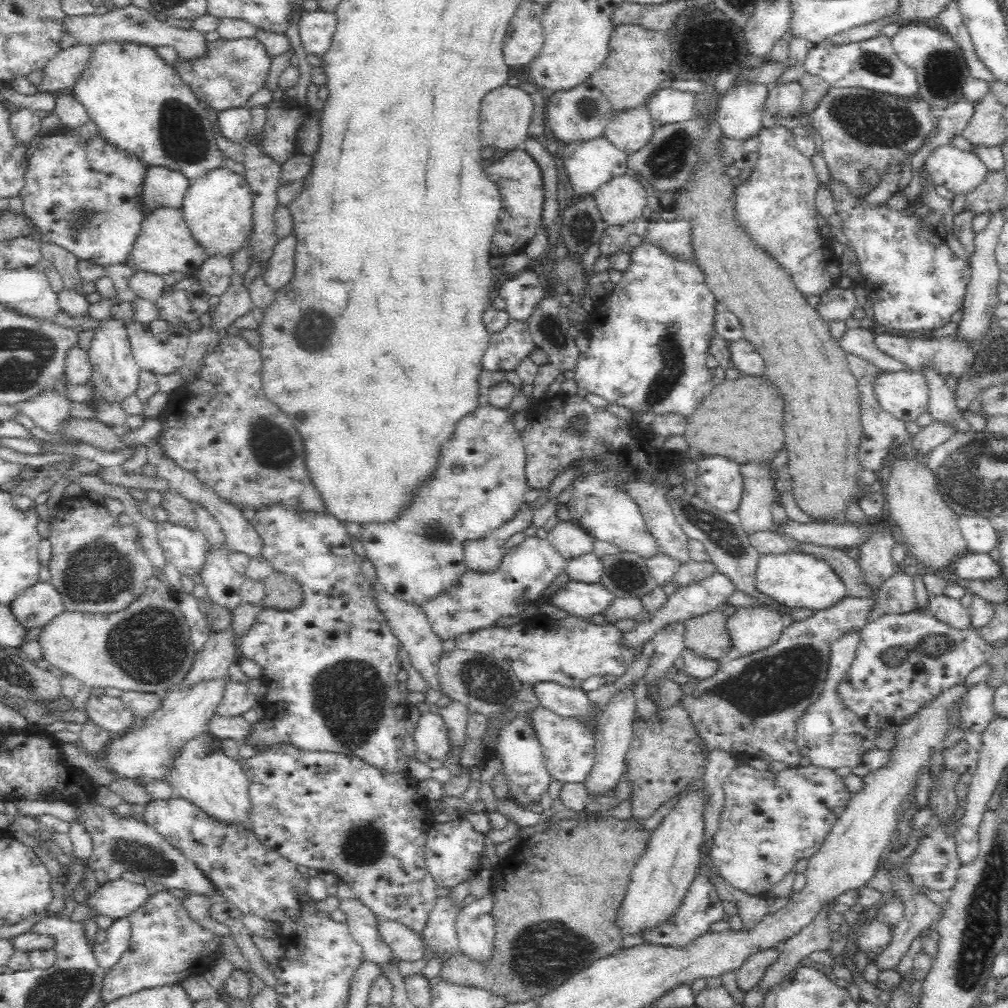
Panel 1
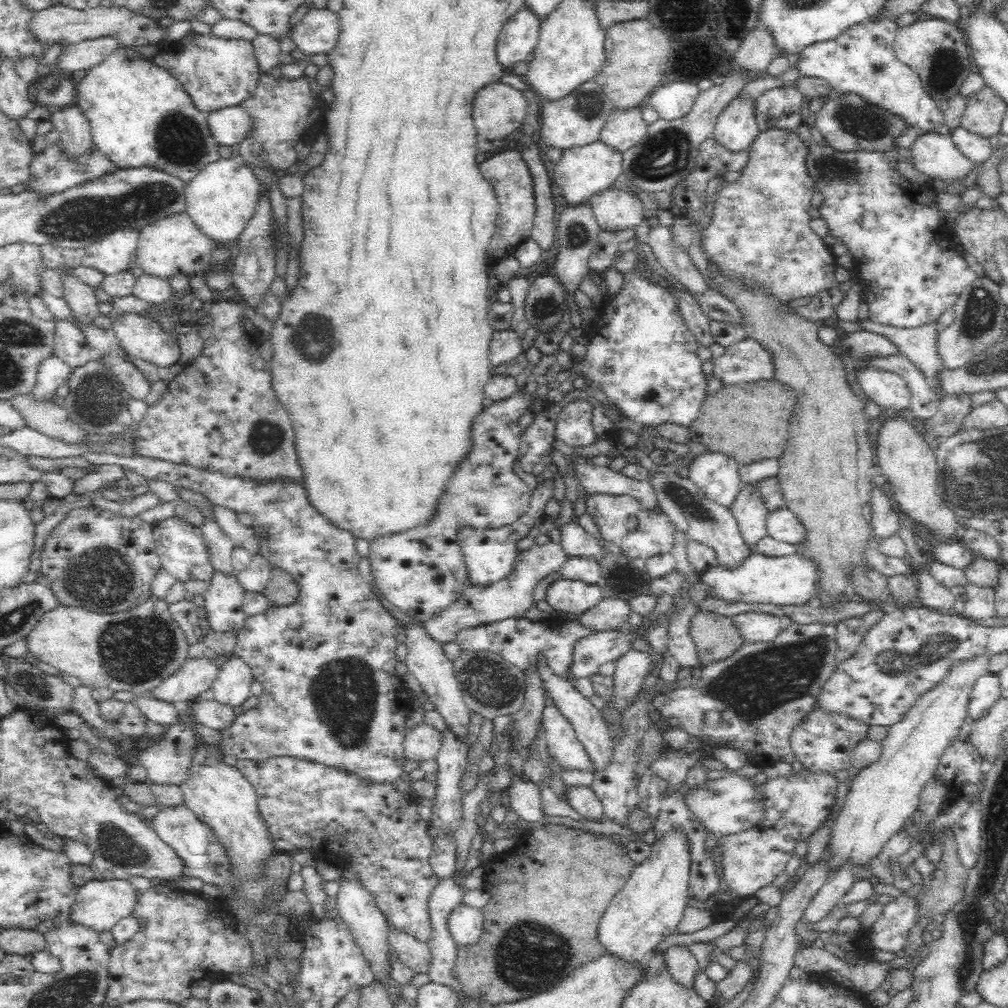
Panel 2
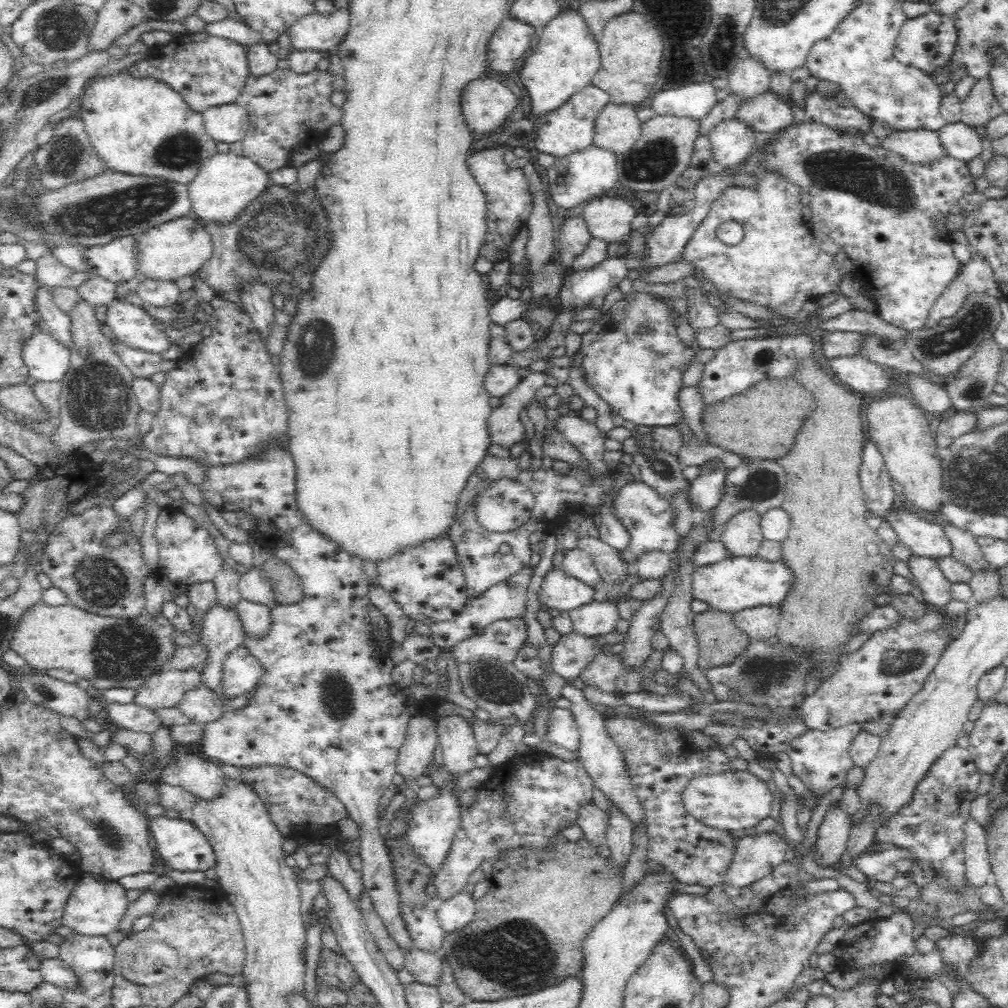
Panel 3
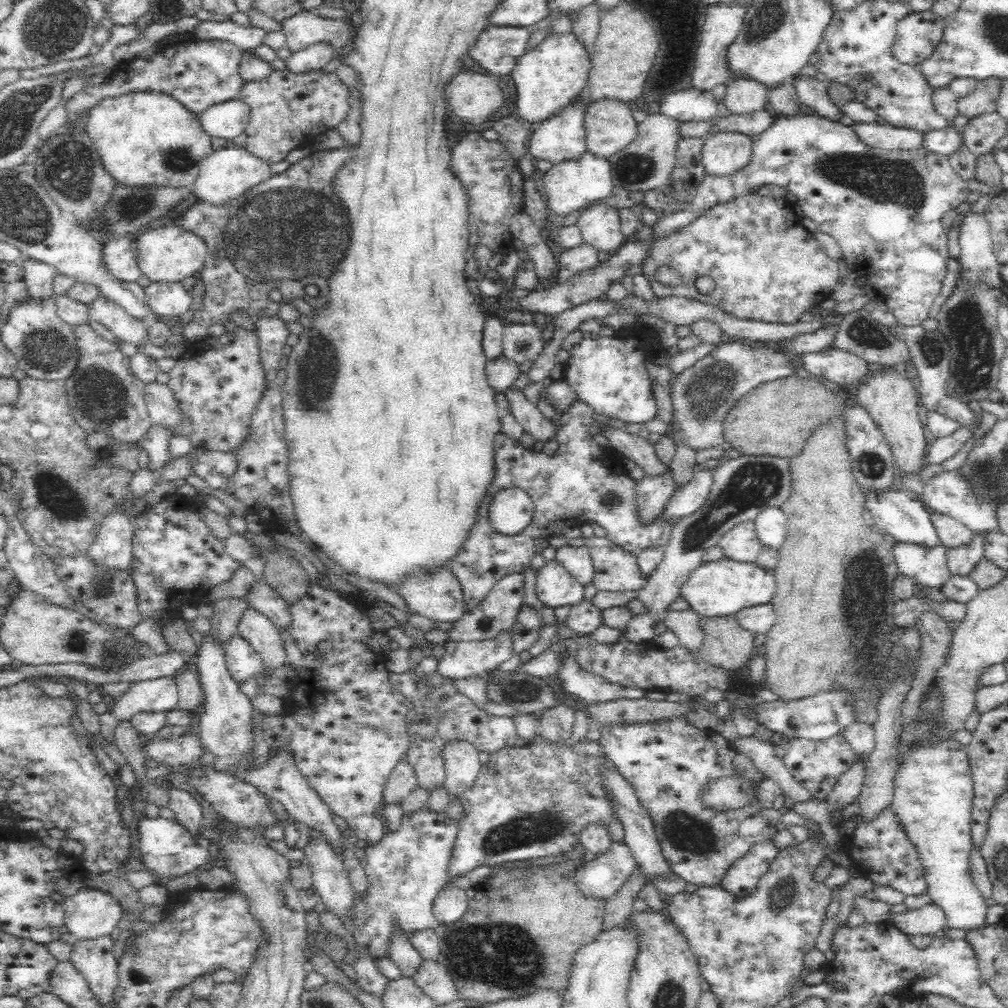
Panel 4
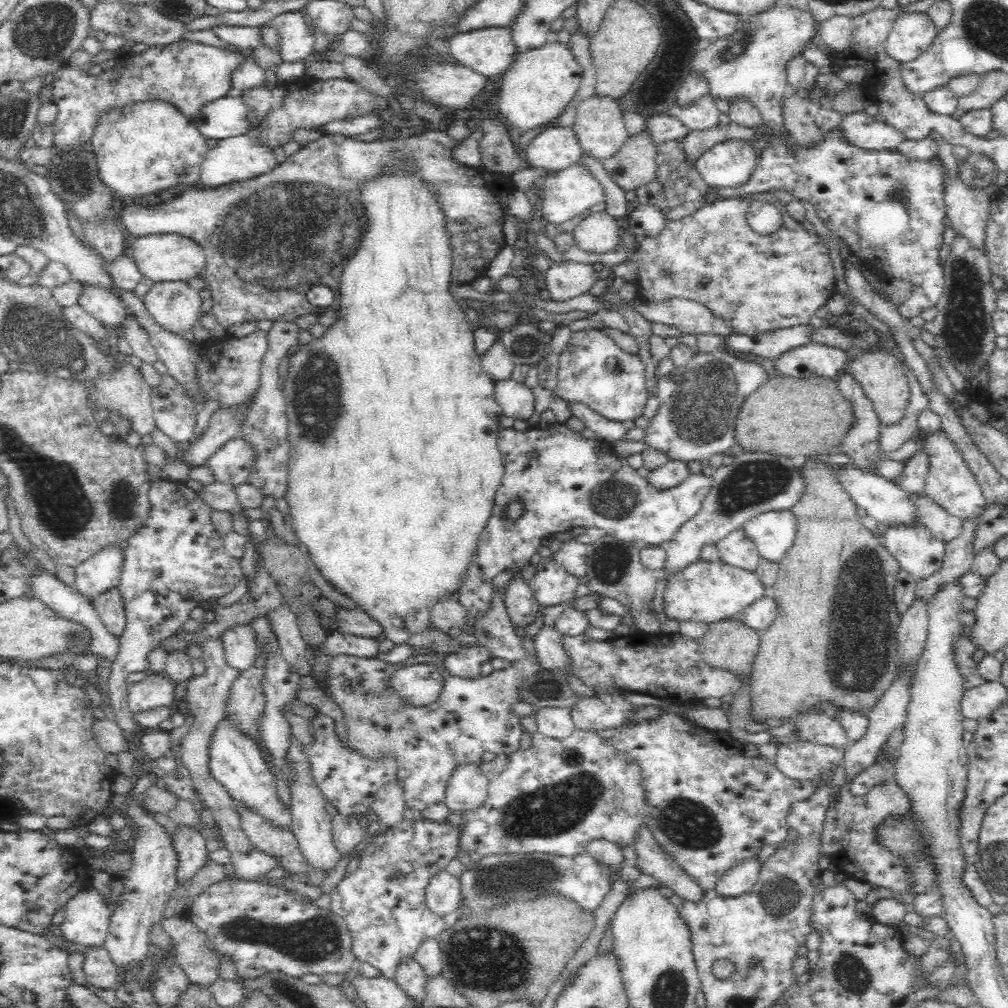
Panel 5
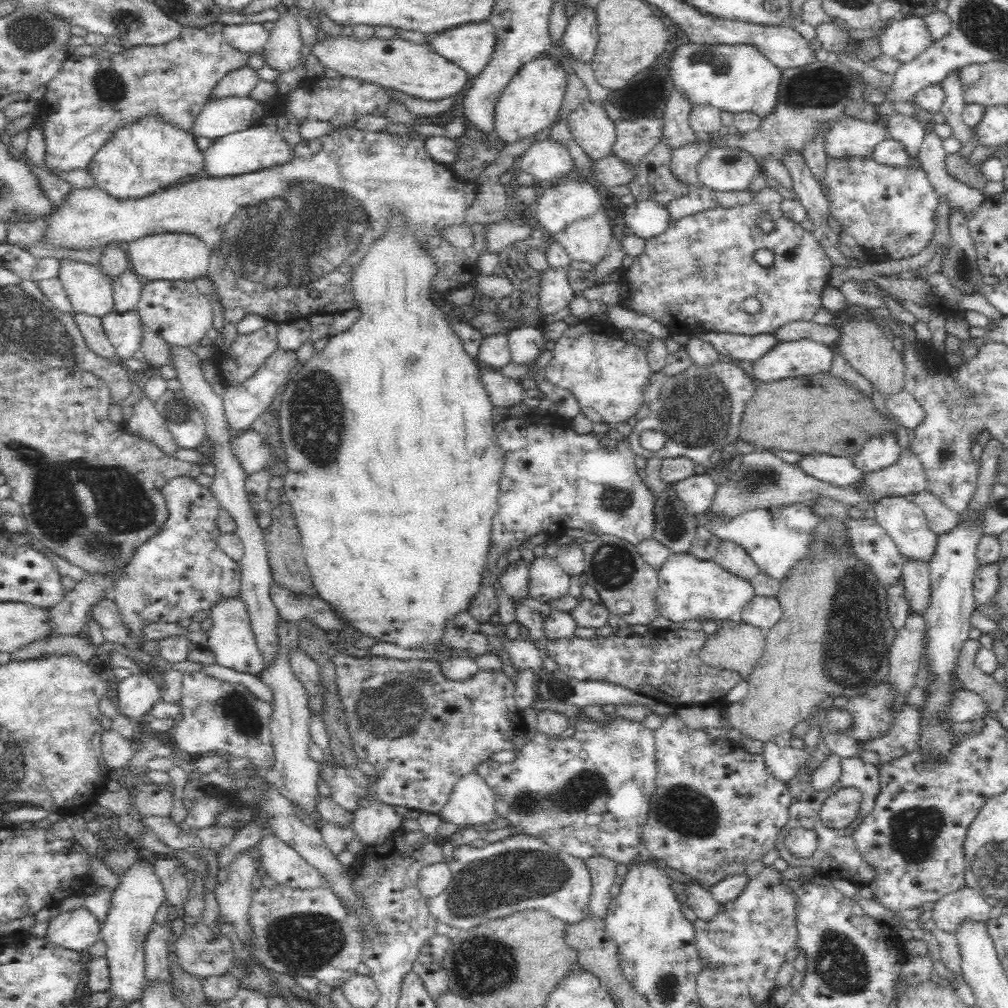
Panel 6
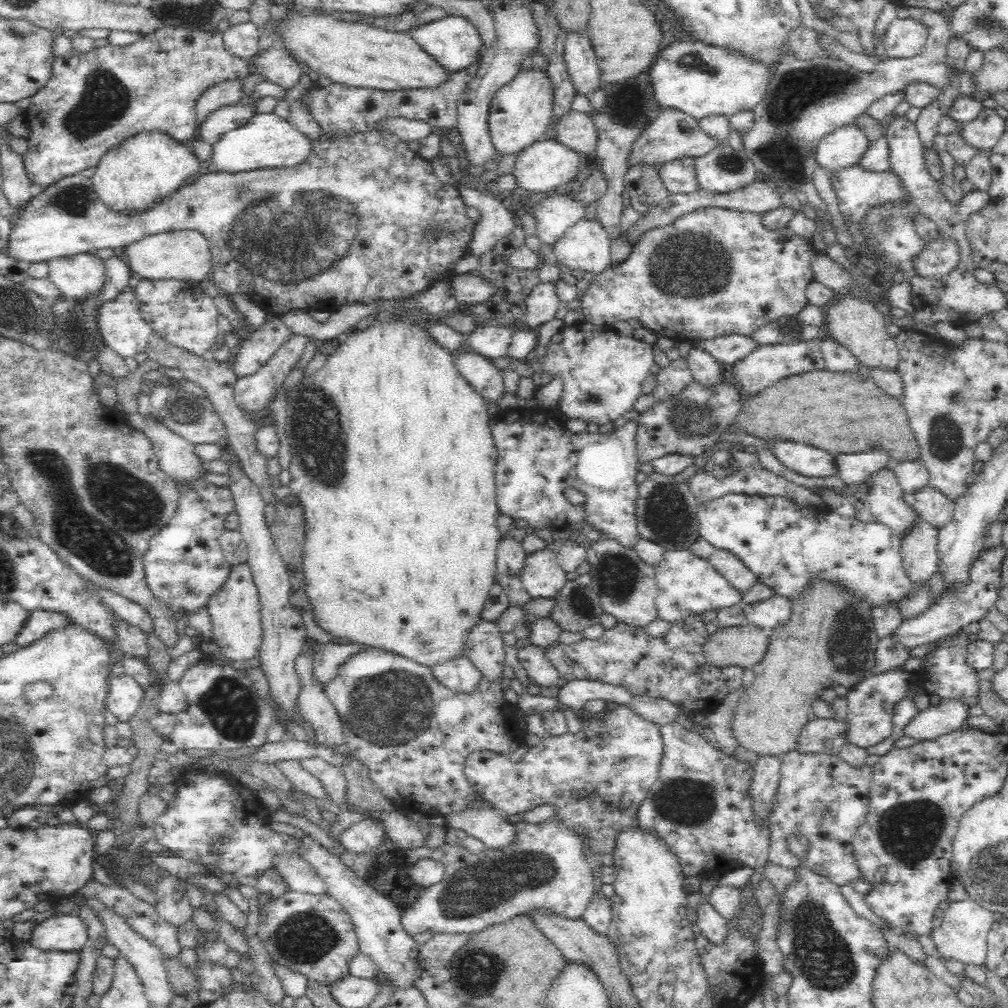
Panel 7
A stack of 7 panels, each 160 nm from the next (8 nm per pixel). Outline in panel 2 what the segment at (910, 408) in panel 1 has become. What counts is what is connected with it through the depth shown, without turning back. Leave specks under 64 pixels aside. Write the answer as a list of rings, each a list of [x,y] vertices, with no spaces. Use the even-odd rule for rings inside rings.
[[[866,366],[856,370],[856,382],[882,409],[903,415],[911,408],[913,395],[900,375]]]

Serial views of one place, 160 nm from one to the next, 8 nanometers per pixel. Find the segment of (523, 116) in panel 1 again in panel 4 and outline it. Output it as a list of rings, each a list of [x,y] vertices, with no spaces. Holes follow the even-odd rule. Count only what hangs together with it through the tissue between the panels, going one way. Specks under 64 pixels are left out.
[[[465,69],[454,76],[445,91],[452,114],[477,130],[485,128],[490,118],[504,106],[500,82],[490,74]]]

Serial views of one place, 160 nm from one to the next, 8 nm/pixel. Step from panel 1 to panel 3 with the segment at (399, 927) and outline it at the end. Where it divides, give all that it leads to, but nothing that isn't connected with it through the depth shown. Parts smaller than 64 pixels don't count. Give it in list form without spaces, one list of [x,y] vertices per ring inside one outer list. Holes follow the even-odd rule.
[[[412,944],[403,951],[405,956],[405,969],[414,975],[416,982],[436,985],[441,973],[441,960],[438,953],[422,950]]]

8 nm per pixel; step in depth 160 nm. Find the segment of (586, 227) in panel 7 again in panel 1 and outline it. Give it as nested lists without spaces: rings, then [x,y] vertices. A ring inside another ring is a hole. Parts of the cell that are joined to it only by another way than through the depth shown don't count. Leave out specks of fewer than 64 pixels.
[[[630,171],[611,178],[592,195],[602,219],[609,225],[626,224],[642,215],[642,211],[651,205],[646,190],[638,180],[634,180]]]

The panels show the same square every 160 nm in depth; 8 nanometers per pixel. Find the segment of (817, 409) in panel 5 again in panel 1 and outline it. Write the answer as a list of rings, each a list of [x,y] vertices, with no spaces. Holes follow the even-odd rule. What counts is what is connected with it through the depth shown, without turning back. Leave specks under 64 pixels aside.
[[[765,376],[715,381],[710,393],[687,416],[684,436],[689,448],[707,456],[724,456],[738,462],[768,462],[782,448],[782,398]],[[754,388],[754,390],[752,390]],[[752,392],[752,398],[750,398]],[[750,402],[750,410],[748,410]]]

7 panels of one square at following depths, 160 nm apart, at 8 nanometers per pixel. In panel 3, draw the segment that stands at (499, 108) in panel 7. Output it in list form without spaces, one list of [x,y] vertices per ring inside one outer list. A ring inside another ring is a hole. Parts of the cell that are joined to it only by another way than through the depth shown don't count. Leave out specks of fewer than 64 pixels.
[[[566,8],[539,30],[540,40],[519,72],[530,97],[532,112],[538,116],[562,106],[570,96],[590,84],[602,63],[598,39],[579,10]]]

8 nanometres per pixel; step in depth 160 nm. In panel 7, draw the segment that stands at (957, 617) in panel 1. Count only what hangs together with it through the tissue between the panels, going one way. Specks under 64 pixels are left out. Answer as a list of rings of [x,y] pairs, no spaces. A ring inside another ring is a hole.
[[[890,466],[874,472],[869,478],[872,490],[864,502],[873,519],[890,528],[897,538],[904,539],[918,524],[918,511],[904,501],[904,492]]]

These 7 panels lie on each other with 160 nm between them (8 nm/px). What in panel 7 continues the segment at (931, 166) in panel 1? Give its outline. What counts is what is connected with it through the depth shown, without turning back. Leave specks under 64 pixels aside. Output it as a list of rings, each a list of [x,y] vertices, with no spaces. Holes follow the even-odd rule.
[[[853,123],[826,134],[818,142],[816,162],[831,173],[860,163],[869,145],[865,131]]]

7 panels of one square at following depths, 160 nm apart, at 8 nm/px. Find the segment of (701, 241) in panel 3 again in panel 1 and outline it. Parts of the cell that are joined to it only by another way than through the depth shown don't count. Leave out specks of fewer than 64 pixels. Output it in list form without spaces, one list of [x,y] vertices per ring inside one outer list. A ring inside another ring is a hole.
[[[785,126],[763,127],[759,130],[760,142],[758,148],[758,162],[752,168],[751,175],[740,182],[736,190],[736,213],[738,219],[744,222],[752,234],[752,238],[764,246],[776,260],[786,266],[792,274],[796,287],[806,298],[812,295],[820,296],[838,285],[842,277],[838,267],[838,248],[830,244],[826,237],[820,234],[816,223],[816,192],[821,182],[814,173],[814,165],[810,158],[802,155],[796,147],[796,140],[791,129]]]

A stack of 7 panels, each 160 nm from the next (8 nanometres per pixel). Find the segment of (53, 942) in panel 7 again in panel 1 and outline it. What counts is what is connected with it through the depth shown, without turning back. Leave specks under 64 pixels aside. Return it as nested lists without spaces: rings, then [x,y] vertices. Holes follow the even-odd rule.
[[[117,879],[100,886],[88,895],[86,902],[94,914],[120,919],[138,910],[152,893],[142,884]]]

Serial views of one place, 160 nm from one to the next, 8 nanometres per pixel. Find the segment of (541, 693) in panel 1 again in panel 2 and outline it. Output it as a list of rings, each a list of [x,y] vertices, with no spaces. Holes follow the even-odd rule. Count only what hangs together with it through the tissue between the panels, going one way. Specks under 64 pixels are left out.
[[[540,660],[540,668],[537,672],[541,678],[545,696],[550,698],[554,702],[554,706],[570,721],[576,731],[579,743],[585,747],[586,753],[595,763],[597,770],[606,768],[612,760],[613,746],[612,737],[610,737],[610,732],[604,724],[601,710],[594,706],[590,699],[583,696],[574,687],[573,682],[552,674],[549,668],[544,666],[544,660]]]

